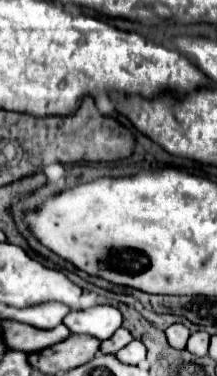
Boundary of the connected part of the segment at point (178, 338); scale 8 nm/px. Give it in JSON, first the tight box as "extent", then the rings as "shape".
{"extent":[167,324,189,350],"shape":[[[171,324],[167,330],[167,340],[169,344],[175,348],[175,350],[183,350],[187,346],[187,340],[189,340],[189,328],[183,326],[183,324]]]}

